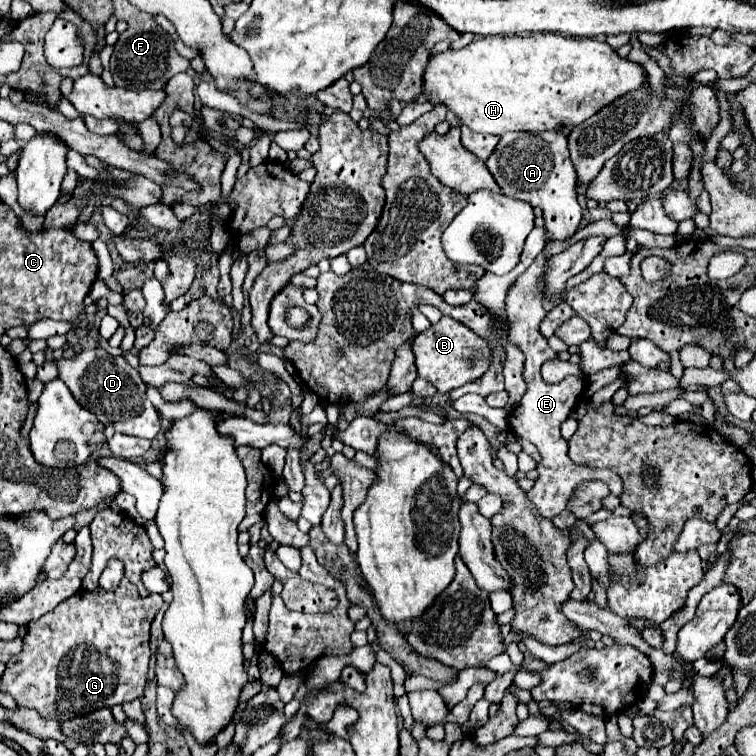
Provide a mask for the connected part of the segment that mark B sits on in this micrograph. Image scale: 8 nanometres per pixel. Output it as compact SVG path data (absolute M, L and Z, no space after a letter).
M442 316L438 324L420 332L412 344L412 352L416 356L418 376L432 382L440 394L448 394L452 388L460 388L480 378L488 370L492 356L490 344L482 336L448 316Z

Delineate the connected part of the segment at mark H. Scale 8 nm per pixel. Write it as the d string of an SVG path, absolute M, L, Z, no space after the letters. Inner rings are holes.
M530 34L530 36L486 36L474 40L460 50L444 50L430 56L424 70L424 96L432 104L444 104L456 118L472 132L496 134L504 132L544 132L560 130L572 132L588 116L604 104L624 96L624 92L640 88L646 82L646 74L640 64L620 58L602 40L580 40L556 34Z

